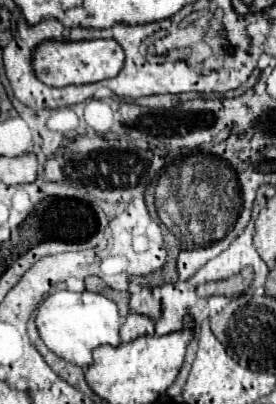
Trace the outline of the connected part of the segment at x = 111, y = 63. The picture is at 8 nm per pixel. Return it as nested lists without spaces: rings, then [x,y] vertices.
[[[44,40],[34,48],[32,68],[40,82],[46,86],[70,86],[90,84],[106,78],[114,78],[124,64],[124,52],[114,40]]]

